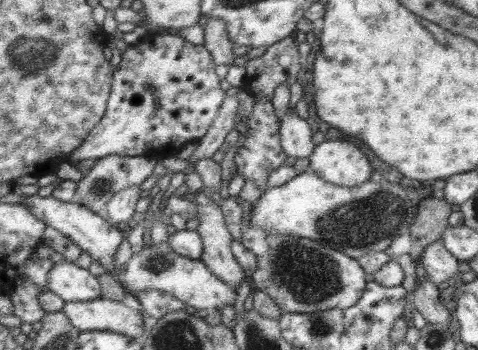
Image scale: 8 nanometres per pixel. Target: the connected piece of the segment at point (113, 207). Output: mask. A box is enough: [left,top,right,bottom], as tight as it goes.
[103,186,141,228]

